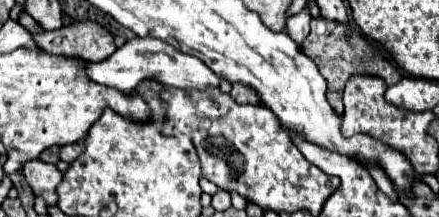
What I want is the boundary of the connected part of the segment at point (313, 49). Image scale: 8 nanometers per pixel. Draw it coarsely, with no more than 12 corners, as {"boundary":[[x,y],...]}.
{"boundary":[[312,19],[300,45],[342,115],[352,75],[398,83],[402,73],[356,23]]}

